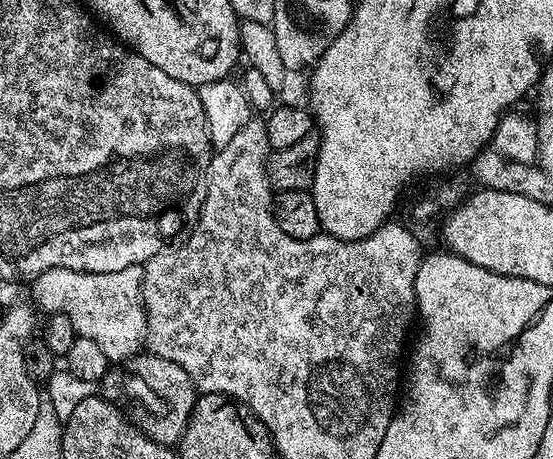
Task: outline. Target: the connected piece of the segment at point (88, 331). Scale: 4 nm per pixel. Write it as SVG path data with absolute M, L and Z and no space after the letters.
M138 264L112 272L78 272L54 268L34 277L30 285L34 303L47 314L65 314L73 322L76 336L93 338L105 358L126 362L144 351L147 312L143 309L143 269Z

